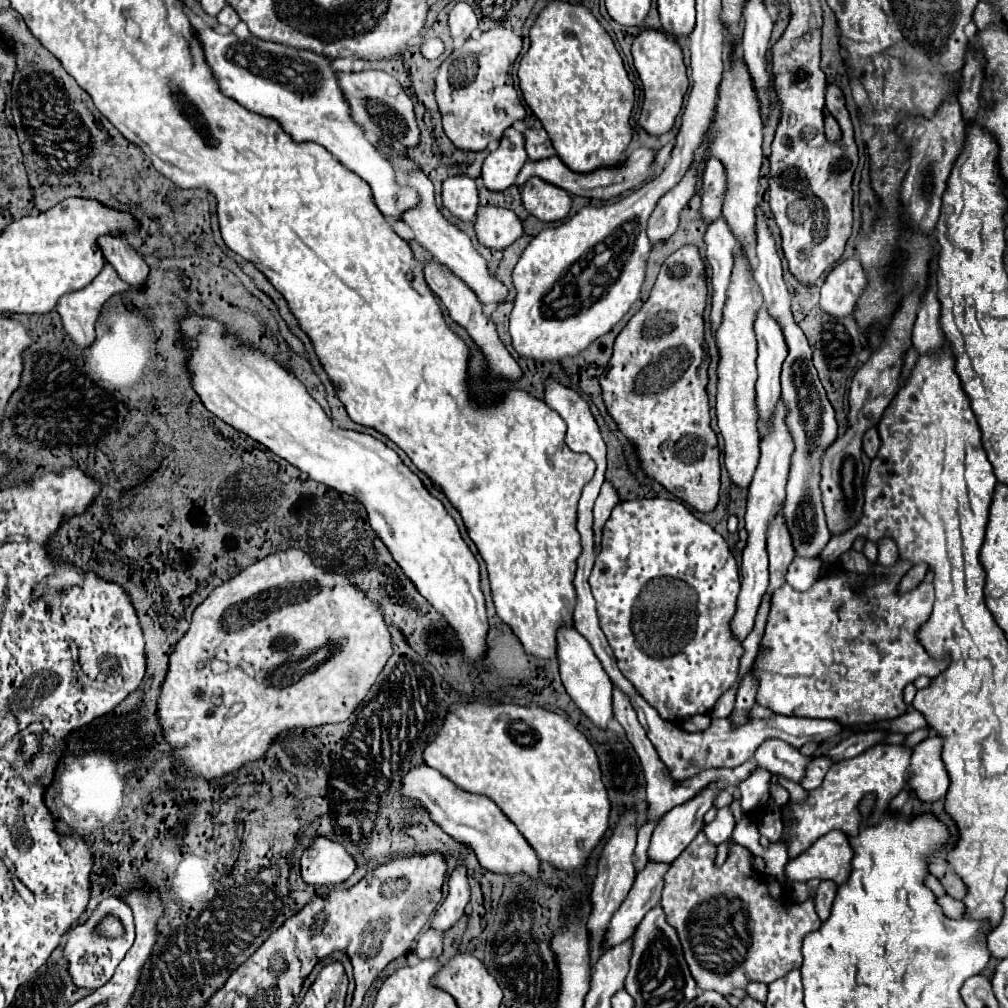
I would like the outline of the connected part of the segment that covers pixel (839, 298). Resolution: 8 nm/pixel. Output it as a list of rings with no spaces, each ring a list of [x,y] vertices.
[[[857,258],[843,260],[837,264],[821,286],[821,308],[831,316],[849,316],[853,314],[853,304],[865,288],[865,272]]]

